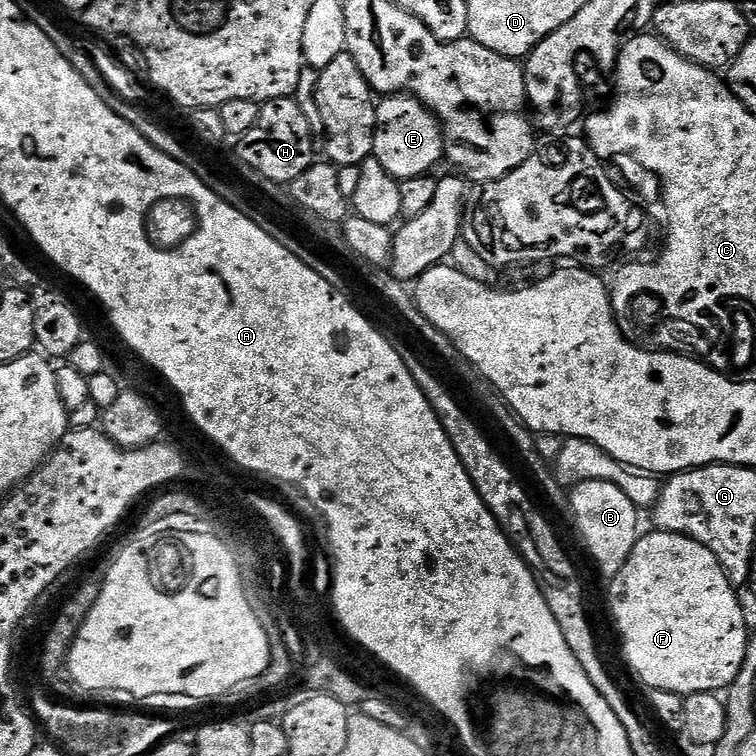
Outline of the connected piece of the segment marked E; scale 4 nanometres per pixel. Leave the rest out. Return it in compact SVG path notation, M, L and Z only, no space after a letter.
M388 94L376 105L376 137L372 147L375 158L391 176L402 181L429 175L444 155L444 130L435 114L407 94Z

